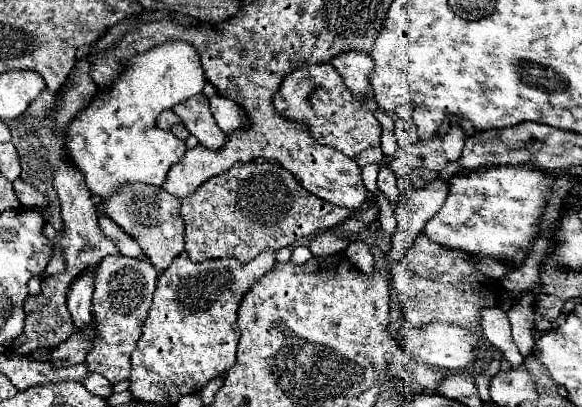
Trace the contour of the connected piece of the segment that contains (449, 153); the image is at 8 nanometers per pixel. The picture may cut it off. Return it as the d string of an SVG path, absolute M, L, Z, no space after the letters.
M451 128L449 134L445 134L445 138L443 138L443 150L445 150L447 160L451 160L451 162L459 160L462 148L463 132L461 132L461 128Z

